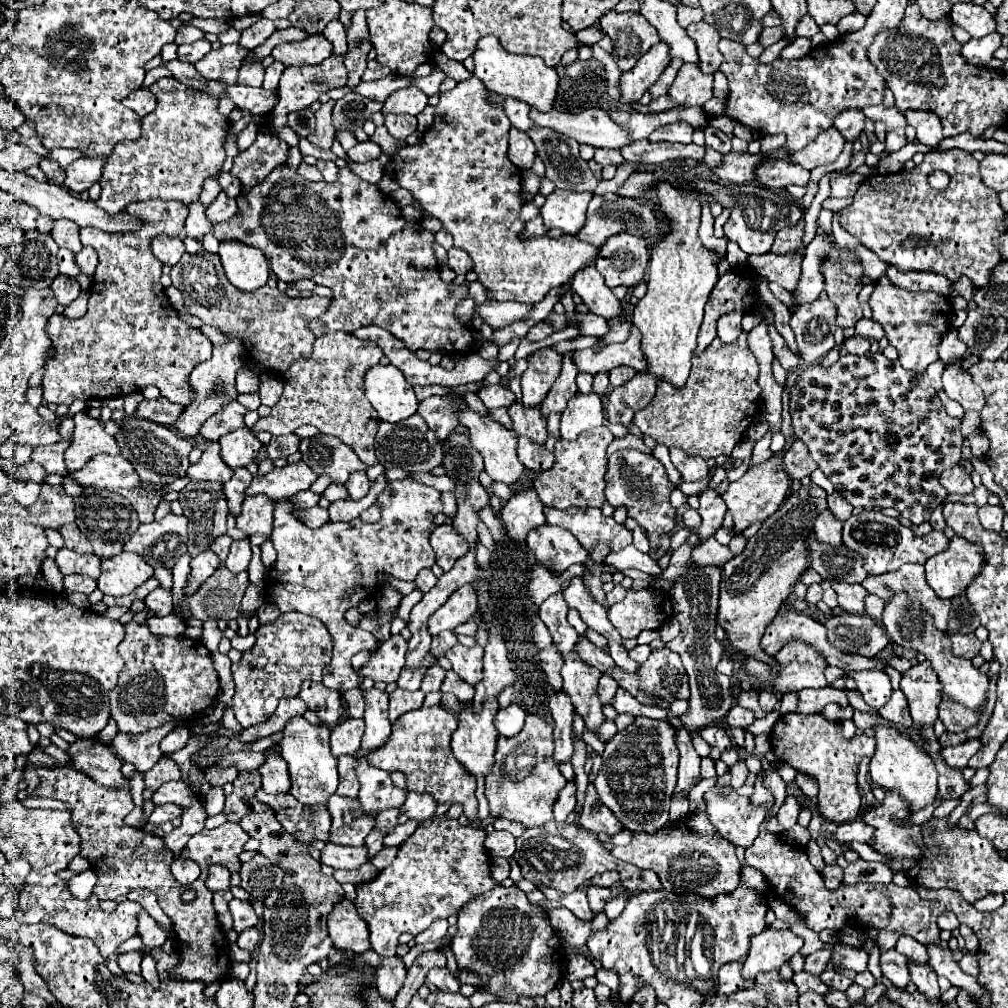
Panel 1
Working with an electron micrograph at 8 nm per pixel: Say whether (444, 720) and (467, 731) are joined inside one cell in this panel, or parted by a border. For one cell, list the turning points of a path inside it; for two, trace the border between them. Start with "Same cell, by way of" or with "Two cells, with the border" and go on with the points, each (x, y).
Two cells, with the border (457, 715), (458, 727), (451, 739), (451, 749), (453, 755), (470, 773), (470, 776), (476, 778)

